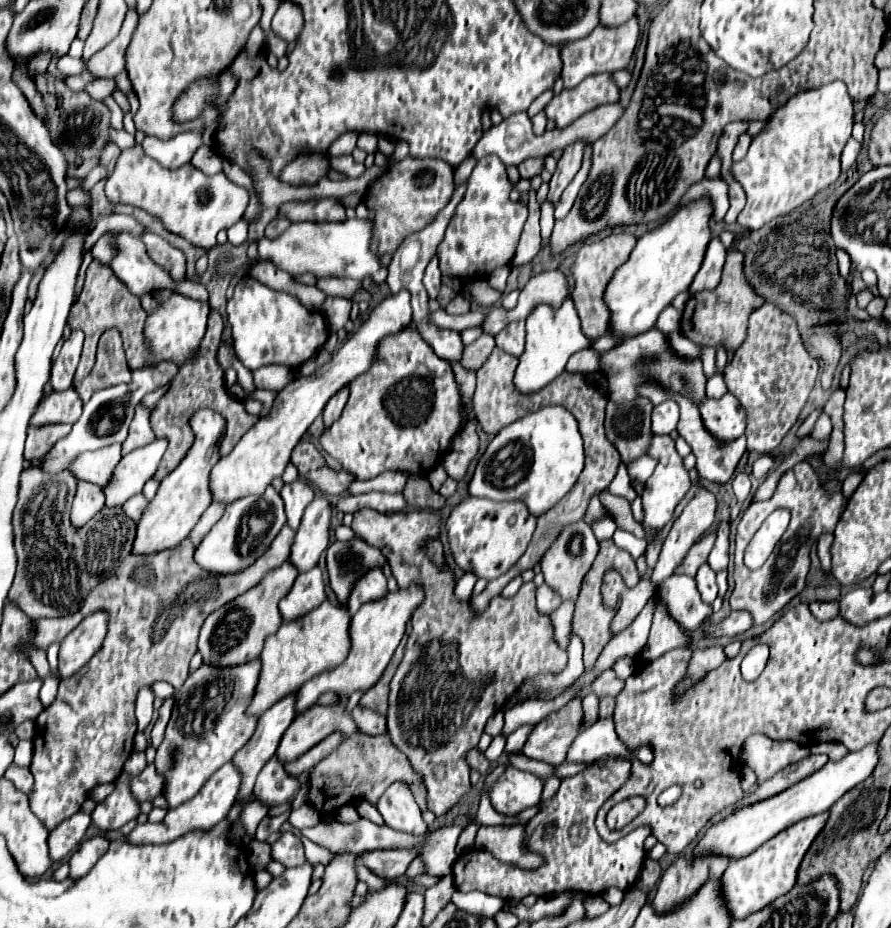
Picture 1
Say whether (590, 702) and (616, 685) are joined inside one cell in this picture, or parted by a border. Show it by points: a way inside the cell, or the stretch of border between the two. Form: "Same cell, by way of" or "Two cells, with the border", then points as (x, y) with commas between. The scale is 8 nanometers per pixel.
Two cells, with the border (581, 700), (590, 692), (594, 692), (600, 698)

